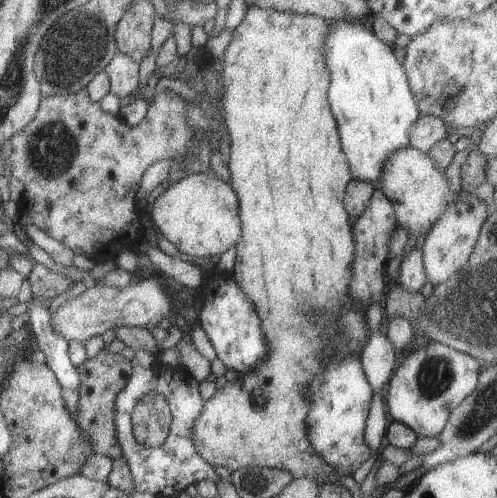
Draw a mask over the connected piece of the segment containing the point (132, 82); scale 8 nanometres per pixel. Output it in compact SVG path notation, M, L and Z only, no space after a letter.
M118 52L106 66L104 72L109 77L112 94L120 97L120 99L139 88L139 64L133 62L123 53Z

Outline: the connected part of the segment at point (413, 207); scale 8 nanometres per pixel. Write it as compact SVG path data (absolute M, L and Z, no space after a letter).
M412 146L395 151L387 159L379 186L394 208L397 225L408 235L430 231L446 208L458 202L460 194L450 190L445 172L434 165L433 159Z

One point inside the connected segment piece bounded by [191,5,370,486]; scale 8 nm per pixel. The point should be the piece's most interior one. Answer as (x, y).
(287, 168)

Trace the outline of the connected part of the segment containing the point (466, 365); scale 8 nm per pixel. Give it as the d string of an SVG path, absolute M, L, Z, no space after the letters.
M430 341L427 346L409 351L404 362L394 370L386 392L386 410L392 420L408 426L418 437L436 437L447 424L449 413L476 389L481 369L476 358L440 342Z

